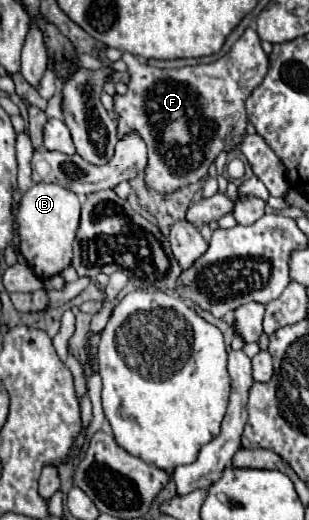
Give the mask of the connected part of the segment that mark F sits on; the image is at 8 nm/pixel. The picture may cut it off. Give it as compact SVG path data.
M253 26L245 30L245 34L233 44L233 48L211 64L185 66L179 70L161 70L147 64L141 64L133 54L123 54L123 62L129 70L129 90L119 96L113 94L113 110L117 112L117 138L129 136L137 132L147 144L147 168L145 168L145 186L149 190L159 192L161 196L169 196L175 190L195 184L207 176L209 166L217 160L221 152L233 152L239 146L239 140L247 134L247 96L263 82L263 76L269 68L269 56L261 48L261 40Z

